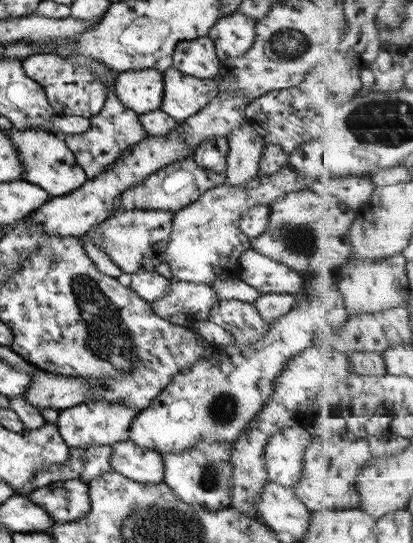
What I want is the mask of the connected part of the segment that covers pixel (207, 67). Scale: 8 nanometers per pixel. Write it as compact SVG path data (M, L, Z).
M207 36L176 44L171 56L172 67L199 79L213 79L220 63L214 54L214 45Z

